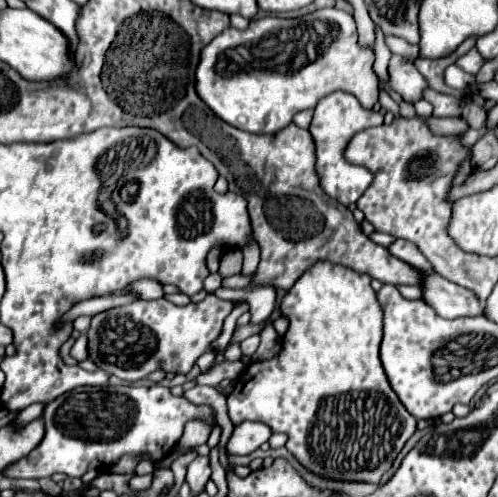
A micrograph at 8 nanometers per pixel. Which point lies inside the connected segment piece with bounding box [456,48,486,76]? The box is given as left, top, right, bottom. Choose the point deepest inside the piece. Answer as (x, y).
(471, 62)

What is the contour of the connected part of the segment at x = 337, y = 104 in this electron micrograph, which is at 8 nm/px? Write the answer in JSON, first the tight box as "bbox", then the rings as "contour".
{"bbox":[310,92,384,206],"contour":[[[336,92],[330,94],[326,98],[322,98],[316,108],[314,108],[314,120],[310,126],[310,132],[314,134],[314,142],[316,142],[316,168],[320,174],[320,182],[324,192],[342,202],[344,206],[354,204],[366,190],[366,186],[370,186],[372,182],[372,174],[364,168],[364,166],[354,166],[348,164],[342,154],[346,148],[346,142],[360,130],[372,128],[372,126],[380,126],[384,122],[384,116],[380,112],[374,110],[366,110],[362,108],[356,98],[348,92]]]}

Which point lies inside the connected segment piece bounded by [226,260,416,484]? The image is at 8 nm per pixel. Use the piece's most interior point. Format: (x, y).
(326, 389)

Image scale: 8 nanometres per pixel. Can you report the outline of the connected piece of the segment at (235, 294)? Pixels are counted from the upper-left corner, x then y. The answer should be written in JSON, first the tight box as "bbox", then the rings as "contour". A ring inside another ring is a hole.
{"bbox":[215,286,276,324],"contour":[[[248,286],[248,288],[230,289],[220,287],[215,292],[218,298],[235,302],[244,300],[250,306],[250,324],[264,322],[270,312],[276,308],[276,290],[266,286]]]}

